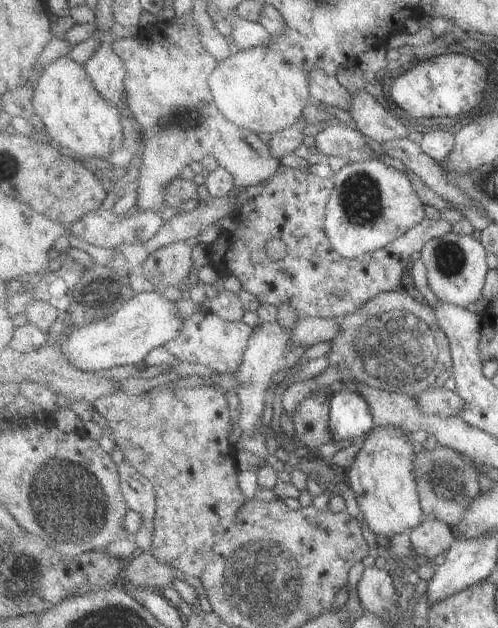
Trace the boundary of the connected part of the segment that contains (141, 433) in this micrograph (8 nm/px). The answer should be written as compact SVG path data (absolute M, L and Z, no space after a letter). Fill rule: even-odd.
M168 384L154 387L145 393L139 395L128 395L126 392L122 392L119 388L111 390L105 397L97 398L93 402L94 408L101 414L113 430L116 446L119 446L124 460L128 461L134 468L138 469L148 480L153 482L157 492L157 511L155 514L154 531L152 535L152 541L150 550L152 554L162 564L172 567L174 570L178 570L181 573L192 575L194 577L202 578L202 574L206 571L208 560L212 558L212 550L216 543L230 528L234 528L236 524L236 512L242 510L248 504L248 498L242 494L240 486L238 486L238 473L239 466L236 460L235 446L230 442L230 434L232 434L232 414L230 414L230 406L228 406L227 395L222 391L216 390L216 388L209 386L202 386L200 388L179 388L178 386L170 388Z

